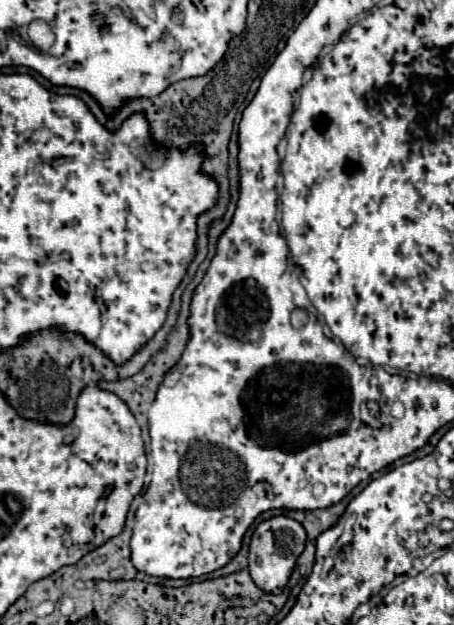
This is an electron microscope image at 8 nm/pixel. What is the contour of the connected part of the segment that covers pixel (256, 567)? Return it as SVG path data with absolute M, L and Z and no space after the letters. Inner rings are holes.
M274 516L274 518L258 524L258 528L252 534L250 554L248 554L250 576L256 582L256 586L262 588L264 592L280 594L284 590L284 586L288 584L294 564L296 564L298 556L302 554L304 546L306 546L306 530L300 522L296 522L292 518Z

